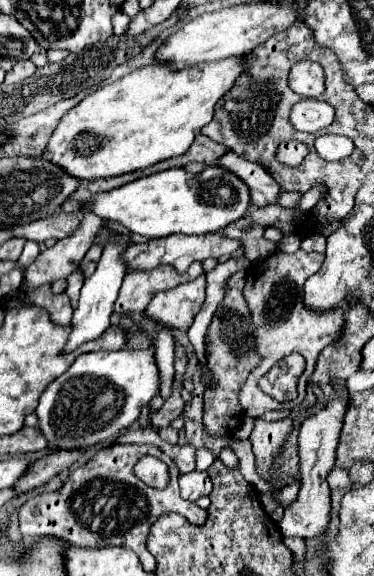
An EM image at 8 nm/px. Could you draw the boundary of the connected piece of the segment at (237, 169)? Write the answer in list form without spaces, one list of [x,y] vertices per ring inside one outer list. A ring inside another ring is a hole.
[[[228,150],[224,156],[220,156],[216,164],[220,168],[236,174],[250,188],[252,204],[268,206],[268,204],[276,202],[276,196],[280,194],[280,186],[260,164],[244,160],[242,156],[236,156],[232,150]]]

